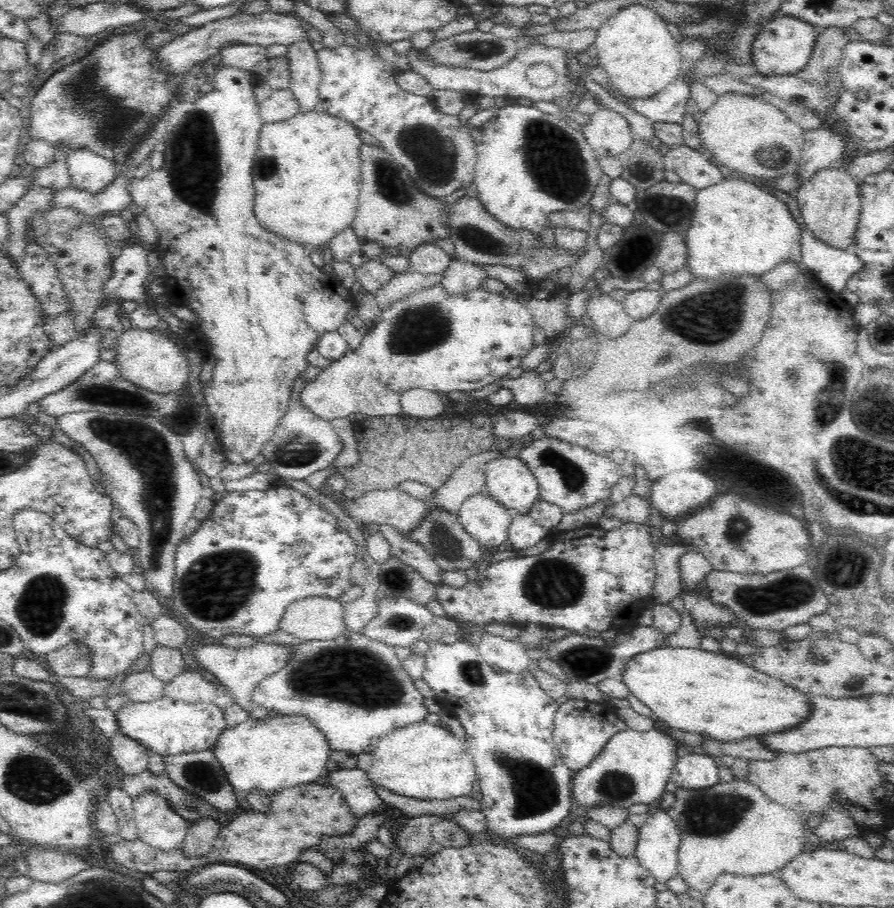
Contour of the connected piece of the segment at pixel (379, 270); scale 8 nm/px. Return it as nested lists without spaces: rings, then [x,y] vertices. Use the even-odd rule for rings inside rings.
[[[374,258],[353,270],[353,278],[356,278],[366,291],[373,294],[394,275],[397,275],[398,270],[405,271],[405,263],[404,259]]]

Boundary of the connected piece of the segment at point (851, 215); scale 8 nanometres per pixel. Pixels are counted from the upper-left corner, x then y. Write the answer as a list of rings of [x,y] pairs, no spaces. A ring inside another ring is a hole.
[[[836,165],[818,170],[810,180],[793,193],[793,207],[797,207],[804,227],[818,240],[836,248],[851,250],[861,215],[859,184],[845,170]]]

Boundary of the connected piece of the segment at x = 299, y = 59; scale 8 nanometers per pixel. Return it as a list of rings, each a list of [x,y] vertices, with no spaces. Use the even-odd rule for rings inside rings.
[[[312,41],[296,42],[288,46],[286,59],[289,61],[289,89],[294,93],[299,104],[299,112],[312,112],[318,107],[318,88],[321,80],[321,70],[317,51],[312,47]]]

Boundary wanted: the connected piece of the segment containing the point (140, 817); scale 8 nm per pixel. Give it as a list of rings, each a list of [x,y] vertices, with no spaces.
[[[142,793],[133,799],[133,809],[139,839],[165,852],[182,847],[190,822],[176,814],[163,796]]]

